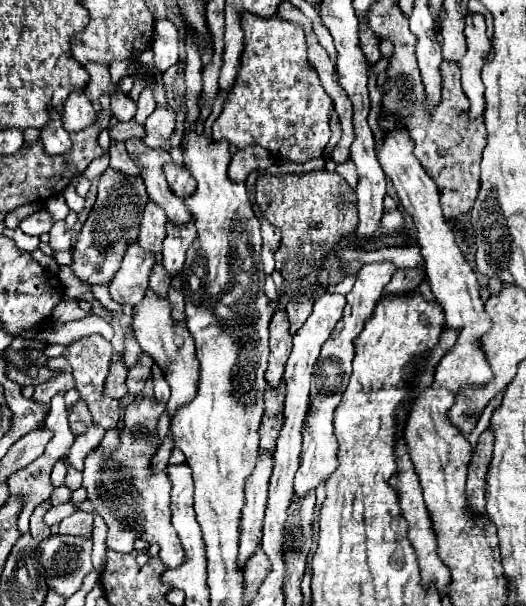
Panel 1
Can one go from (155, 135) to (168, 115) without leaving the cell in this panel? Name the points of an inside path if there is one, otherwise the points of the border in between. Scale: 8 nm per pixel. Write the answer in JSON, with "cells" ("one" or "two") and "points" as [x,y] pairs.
{"cells":"one","points":[[162,126]]}

